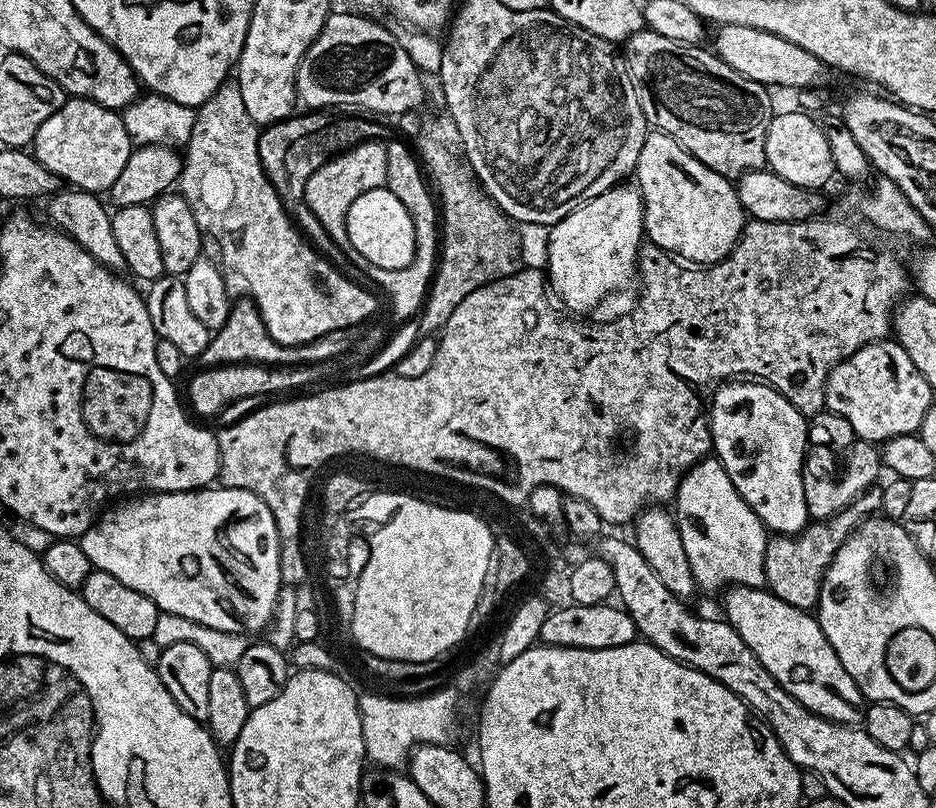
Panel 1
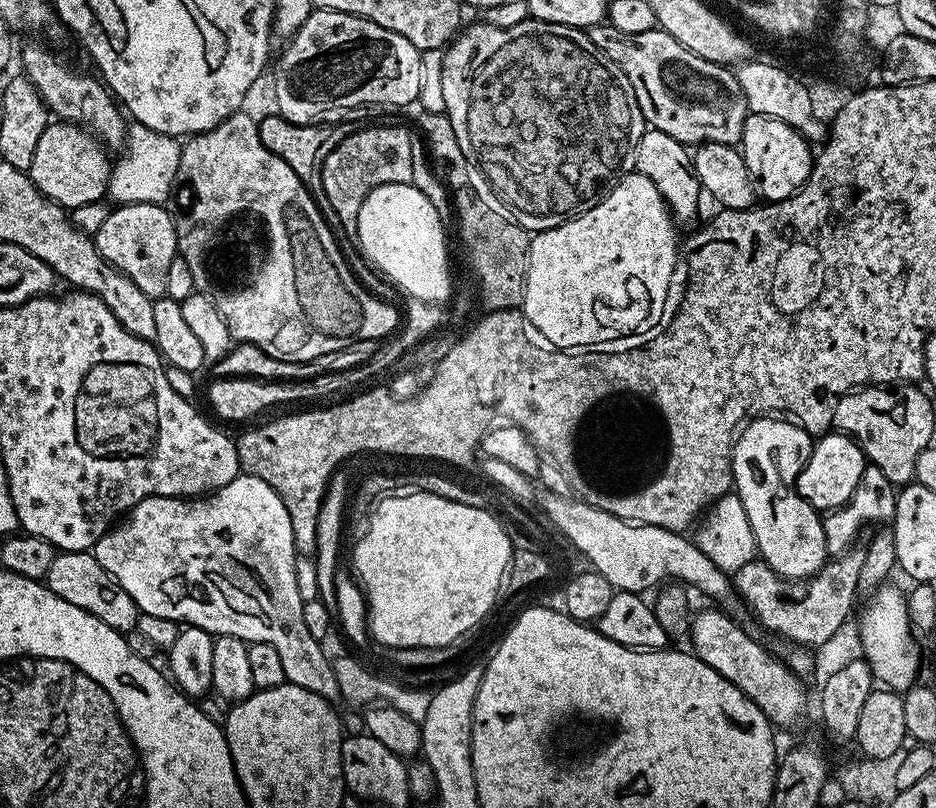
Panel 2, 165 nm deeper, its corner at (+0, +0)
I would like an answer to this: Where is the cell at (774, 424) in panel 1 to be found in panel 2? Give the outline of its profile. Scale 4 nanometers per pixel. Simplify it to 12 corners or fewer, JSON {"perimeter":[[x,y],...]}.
{"perimeter":[[749,419],[734,492],[757,553],[786,580],[829,559],[821,513],[795,489],[814,437]]}

